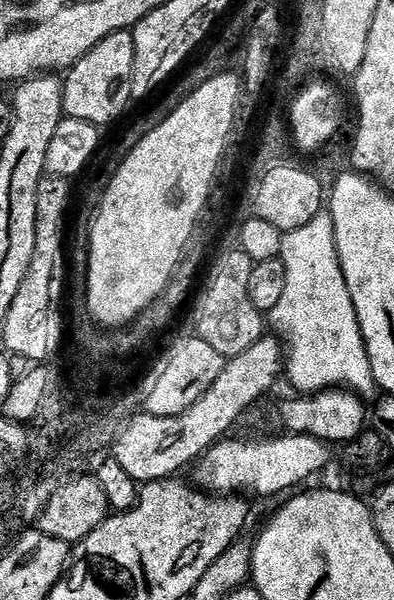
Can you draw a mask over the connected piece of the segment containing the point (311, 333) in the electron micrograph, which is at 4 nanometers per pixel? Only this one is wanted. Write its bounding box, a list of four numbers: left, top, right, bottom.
[269,230,376,397]

